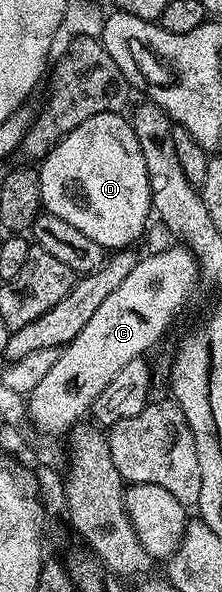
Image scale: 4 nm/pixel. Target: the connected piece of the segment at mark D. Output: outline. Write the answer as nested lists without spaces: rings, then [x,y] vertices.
[[[122,113],[94,114],[89,120],[77,124],[42,159],[39,171],[41,206],[46,213],[73,224],[78,231],[95,240],[107,252],[130,247],[144,237],[153,207],[149,192],[149,176],[145,172],[145,160],[141,157],[141,144],[133,132],[130,121]]]

